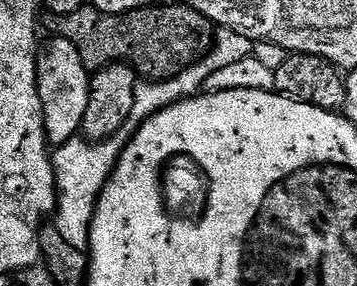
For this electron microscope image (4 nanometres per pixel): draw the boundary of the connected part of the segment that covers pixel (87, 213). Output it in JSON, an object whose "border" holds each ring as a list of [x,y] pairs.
{"border":[[[219,29],[215,33],[214,44],[209,54],[182,70],[176,77],[138,80],[129,118],[112,138],[107,138],[105,142],[91,142],[85,137],[75,136],[53,151],[54,179],[58,189],[56,225],[60,236],[64,236],[64,240],[72,244],[72,248],[86,250],[91,245],[94,209],[98,207],[102,190],[109,183],[110,174],[118,165],[118,156],[125,153],[127,144],[134,137],[135,132],[141,129],[142,124],[149,121],[152,115],[158,114],[165,107],[174,105],[181,99],[197,97],[203,91],[206,79],[213,72],[227,67],[228,64],[239,63],[240,60],[244,60],[253,53],[254,43],[248,36],[240,36],[231,30]]]}

